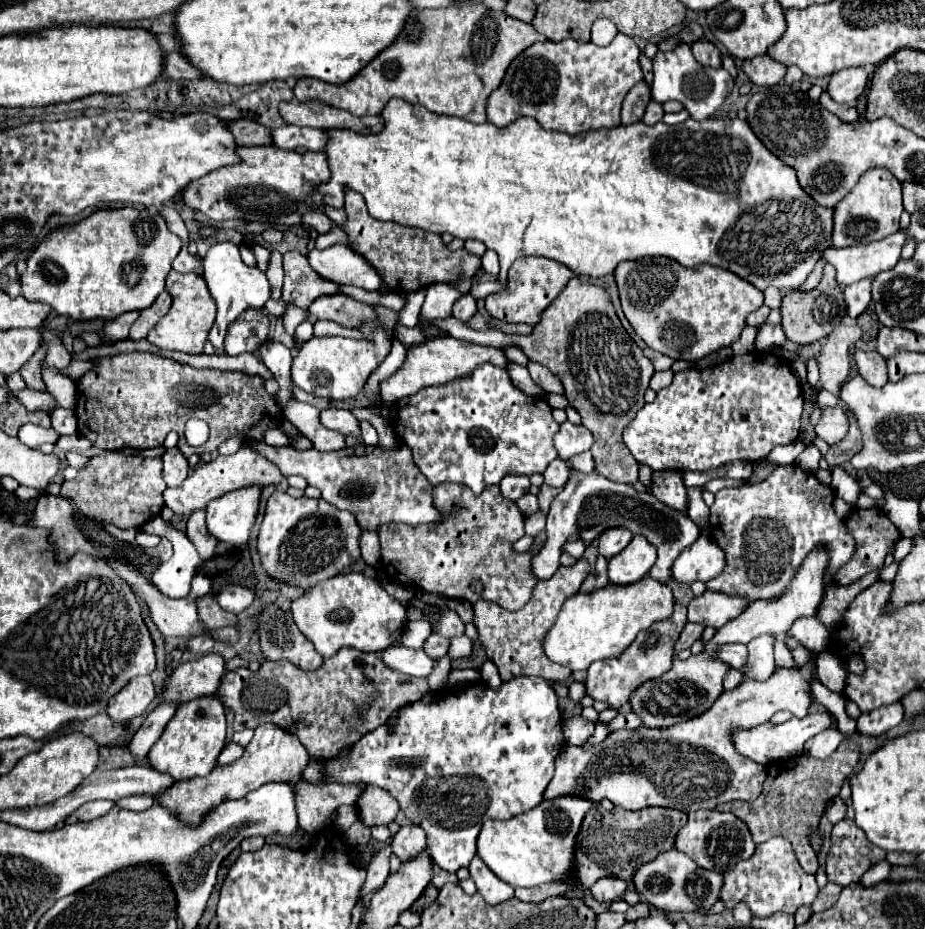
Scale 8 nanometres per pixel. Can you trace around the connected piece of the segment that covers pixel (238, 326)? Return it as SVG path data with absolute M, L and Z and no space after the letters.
M247 311L239 321L231 323L225 337L225 353L241 355L253 353L263 341L269 339L269 317L261 311Z

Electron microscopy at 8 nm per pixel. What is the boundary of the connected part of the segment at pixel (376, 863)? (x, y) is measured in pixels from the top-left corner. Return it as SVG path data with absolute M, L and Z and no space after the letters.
M385 845L383 849L379 849L369 867L367 867L367 881L361 889L361 897L369 897L371 893L375 893L379 887L383 887L385 879L389 877L389 855L391 855L391 847Z

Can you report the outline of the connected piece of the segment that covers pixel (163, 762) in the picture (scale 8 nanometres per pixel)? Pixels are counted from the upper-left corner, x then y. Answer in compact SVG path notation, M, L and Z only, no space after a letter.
M199 697L179 705L179 713L167 723L159 741L147 753L147 759L153 769L169 773L175 781L205 777L217 765L217 757L225 745L225 709L215 697Z

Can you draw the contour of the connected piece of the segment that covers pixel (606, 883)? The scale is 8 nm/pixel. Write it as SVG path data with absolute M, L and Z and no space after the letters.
M603 877L599 879L593 887L591 887L591 893L597 901L603 901L603 903L611 903L611 901L617 901L621 899L621 895L625 893L627 885L623 879L617 879L617 877Z

